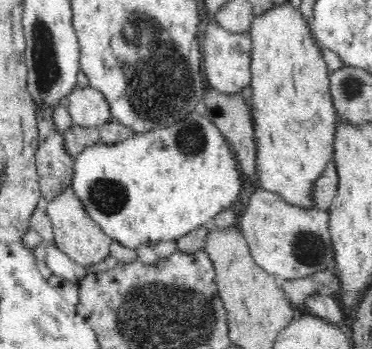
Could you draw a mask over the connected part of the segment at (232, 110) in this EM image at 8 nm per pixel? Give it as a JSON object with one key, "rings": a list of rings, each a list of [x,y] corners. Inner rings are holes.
{"rings":[[[211,82],[205,86],[205,91],[201,99],[200,108],[220,130],[225,134],[228,142],[231,144],[234,153],[237,154],[239,166],[246,175],[248,183],[253,184],[253,165],[254,165],[254,131],[252,126],[252,115],[249,112],[247,99],[241,95],[241,91],[221,91],[217,89]]]}

